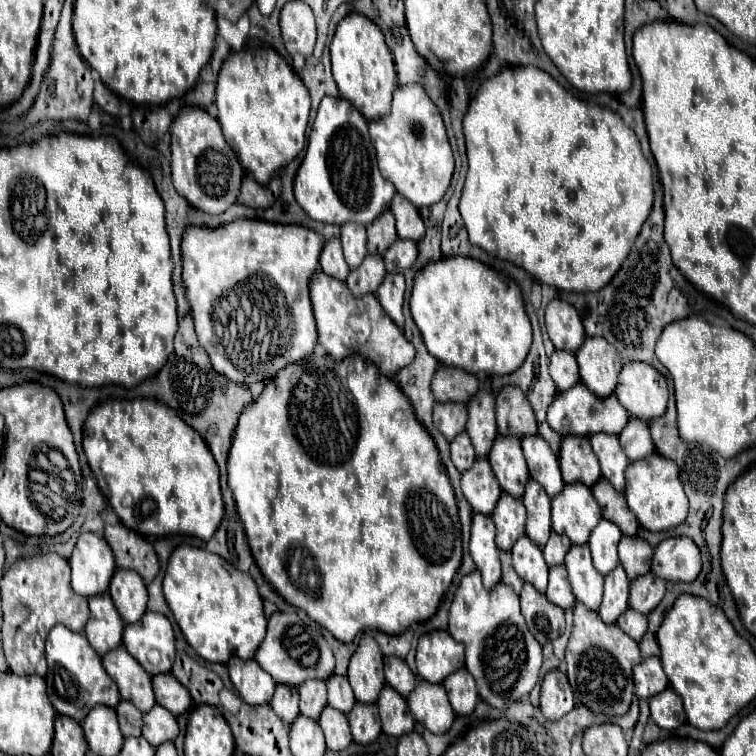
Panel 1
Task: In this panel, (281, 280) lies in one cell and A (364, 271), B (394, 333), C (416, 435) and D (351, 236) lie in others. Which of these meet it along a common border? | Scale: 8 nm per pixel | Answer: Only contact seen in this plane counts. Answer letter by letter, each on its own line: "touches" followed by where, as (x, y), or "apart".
A: apart
B: touches (312, 308)
C: touches (287, 365)
D: apart

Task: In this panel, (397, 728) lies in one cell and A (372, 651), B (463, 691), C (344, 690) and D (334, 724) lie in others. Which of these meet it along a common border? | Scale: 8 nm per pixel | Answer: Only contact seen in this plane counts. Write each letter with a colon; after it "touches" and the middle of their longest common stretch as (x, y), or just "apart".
A: touches (379, 693)
B: apart
C: apart
D: apart

